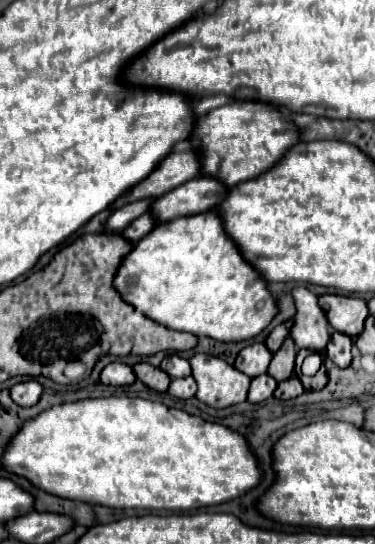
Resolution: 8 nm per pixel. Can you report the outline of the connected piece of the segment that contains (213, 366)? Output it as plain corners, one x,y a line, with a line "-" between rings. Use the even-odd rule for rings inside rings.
196,353
190,359
190,365
192,377
198,383
196,397
206,405
224,409
246,401
250,377
238,371
236,367
204,353

